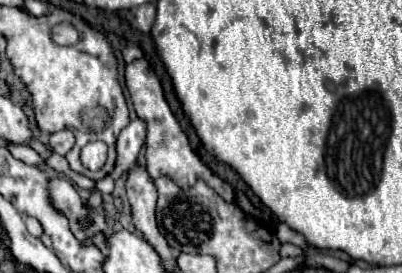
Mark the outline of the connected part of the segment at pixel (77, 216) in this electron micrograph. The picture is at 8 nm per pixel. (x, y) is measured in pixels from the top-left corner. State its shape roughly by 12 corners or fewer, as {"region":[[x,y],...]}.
{"region":[[68,179],[46,189],[78,241],[106,231],[102,209],[88,209]]}

